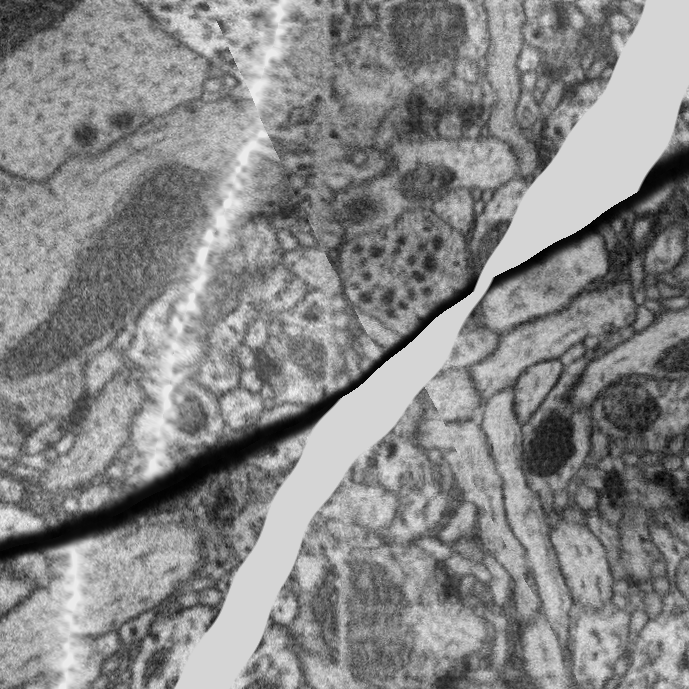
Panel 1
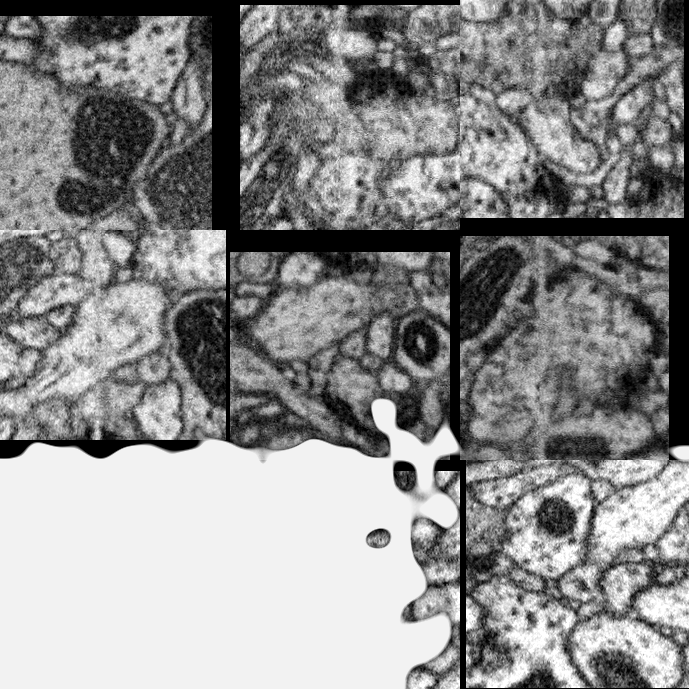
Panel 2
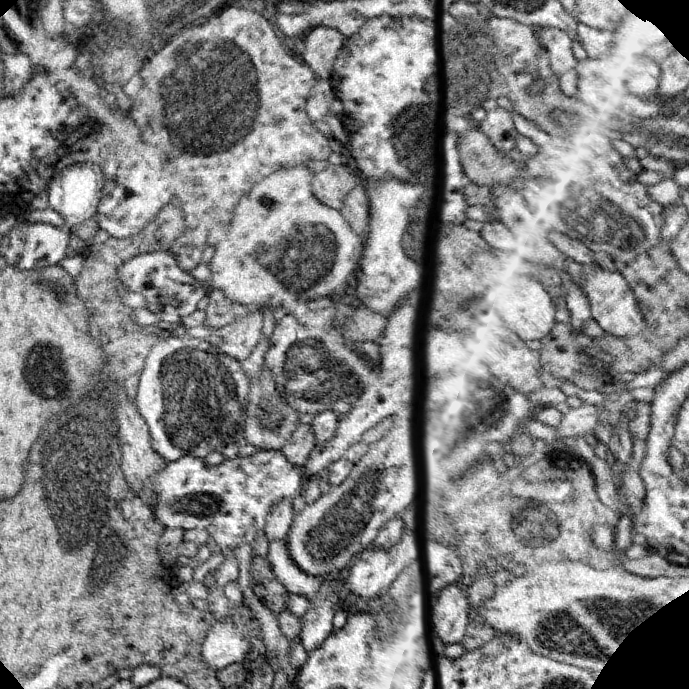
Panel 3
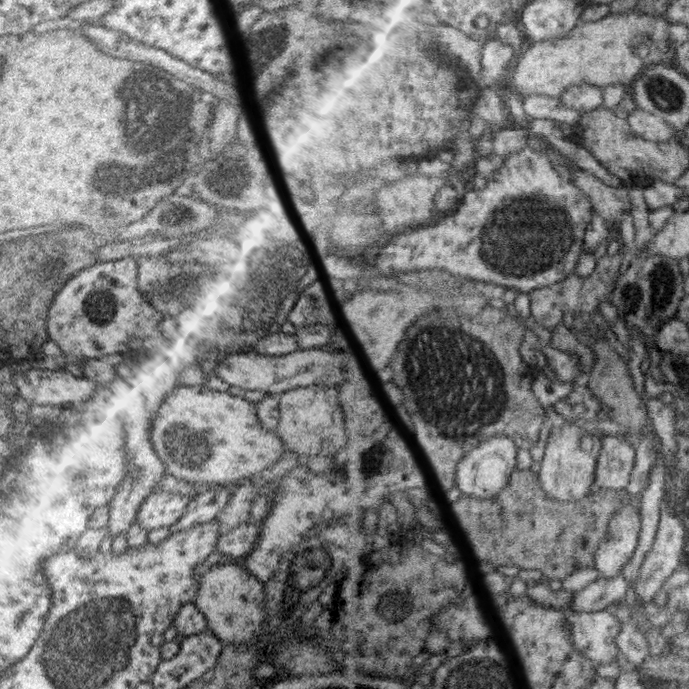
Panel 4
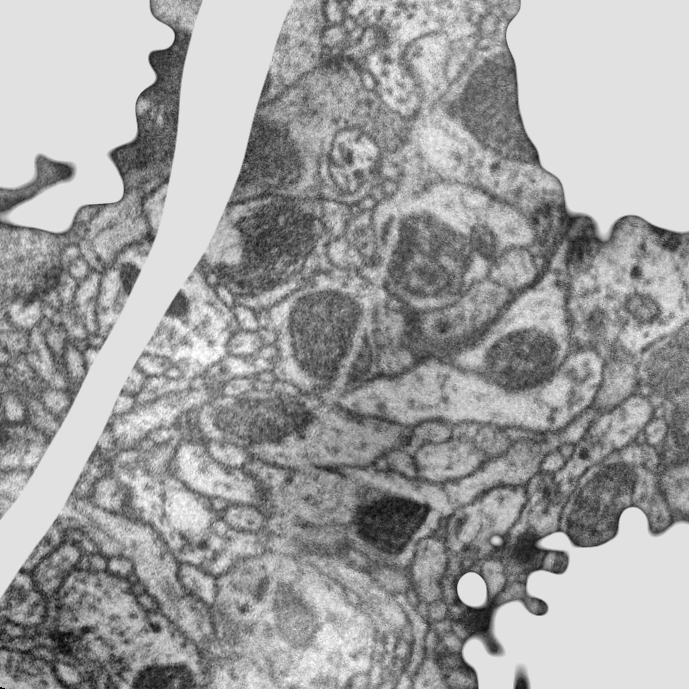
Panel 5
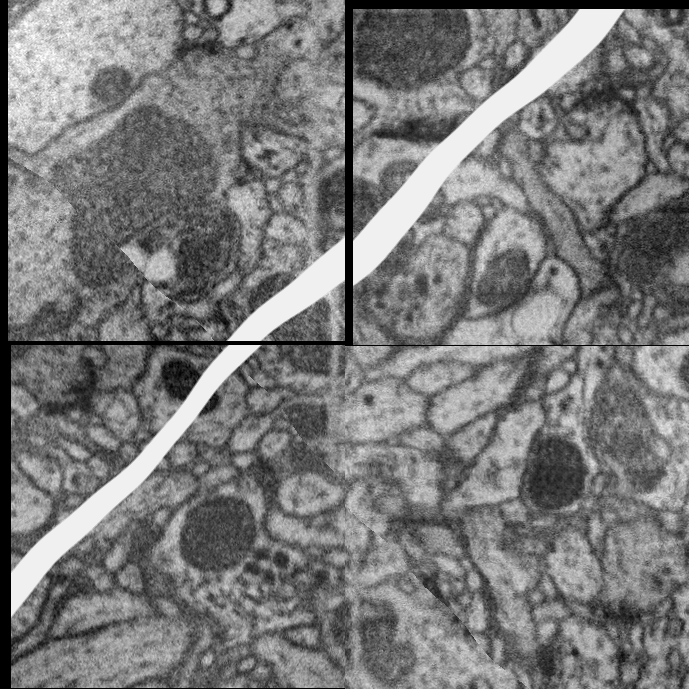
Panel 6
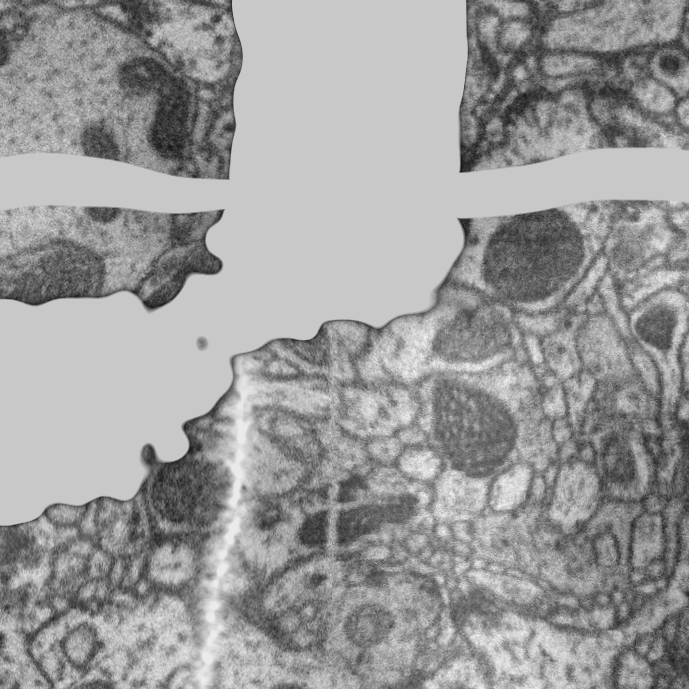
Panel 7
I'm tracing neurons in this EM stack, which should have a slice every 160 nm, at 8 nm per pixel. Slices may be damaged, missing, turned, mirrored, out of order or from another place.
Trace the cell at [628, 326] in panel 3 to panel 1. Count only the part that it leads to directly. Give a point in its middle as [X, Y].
[583, 558]

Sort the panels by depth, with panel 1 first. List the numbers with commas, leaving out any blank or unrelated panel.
1, 6, 5, 3, 7, 4, 2

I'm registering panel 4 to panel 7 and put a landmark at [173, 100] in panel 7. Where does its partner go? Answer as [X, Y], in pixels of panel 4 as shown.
[192, 103]

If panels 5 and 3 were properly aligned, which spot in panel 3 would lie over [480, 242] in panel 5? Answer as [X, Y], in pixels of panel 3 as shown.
[307, 198]

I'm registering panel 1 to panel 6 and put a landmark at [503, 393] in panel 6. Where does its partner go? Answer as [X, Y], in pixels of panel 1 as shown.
[514, 367]

